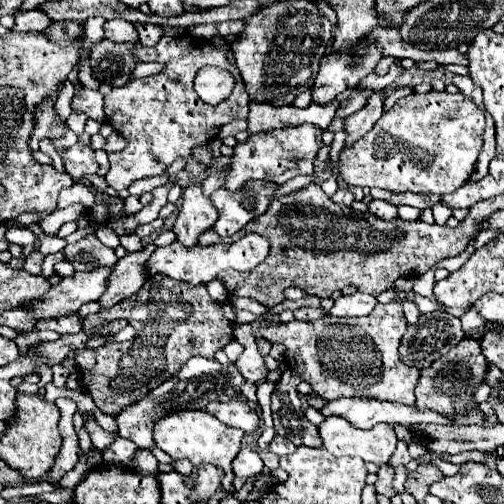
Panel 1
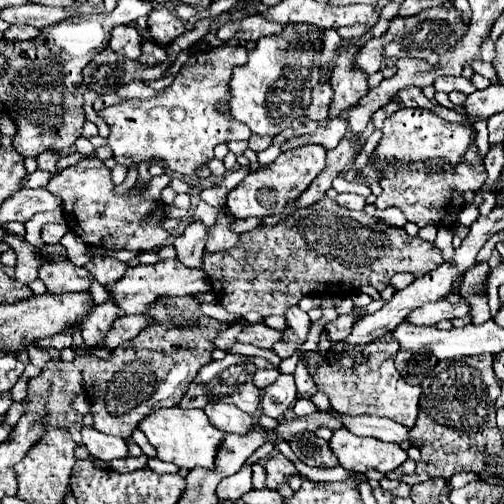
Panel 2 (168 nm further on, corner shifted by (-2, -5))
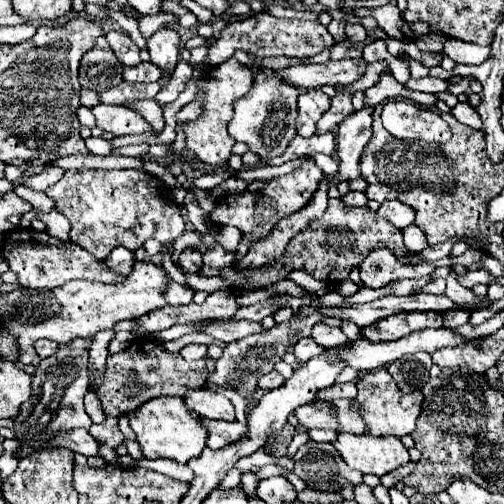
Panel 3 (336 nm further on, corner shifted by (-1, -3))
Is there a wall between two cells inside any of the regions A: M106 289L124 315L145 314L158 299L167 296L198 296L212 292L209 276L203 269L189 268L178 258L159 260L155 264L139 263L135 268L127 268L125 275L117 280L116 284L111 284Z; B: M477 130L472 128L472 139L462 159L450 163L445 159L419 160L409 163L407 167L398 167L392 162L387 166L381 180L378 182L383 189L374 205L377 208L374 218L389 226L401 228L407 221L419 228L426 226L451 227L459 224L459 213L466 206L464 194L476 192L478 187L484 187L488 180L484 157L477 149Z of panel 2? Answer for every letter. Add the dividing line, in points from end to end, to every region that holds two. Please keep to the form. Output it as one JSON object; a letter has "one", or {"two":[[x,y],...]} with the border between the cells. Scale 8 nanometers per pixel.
{"A":"one","B":{"two":[[377,209],[394,205],[402,211],[407,220]]}}

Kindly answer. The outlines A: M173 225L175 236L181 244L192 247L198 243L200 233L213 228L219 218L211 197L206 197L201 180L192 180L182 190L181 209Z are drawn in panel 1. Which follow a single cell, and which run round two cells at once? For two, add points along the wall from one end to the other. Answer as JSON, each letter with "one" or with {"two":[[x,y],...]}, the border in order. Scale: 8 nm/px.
{"A":"one"}

